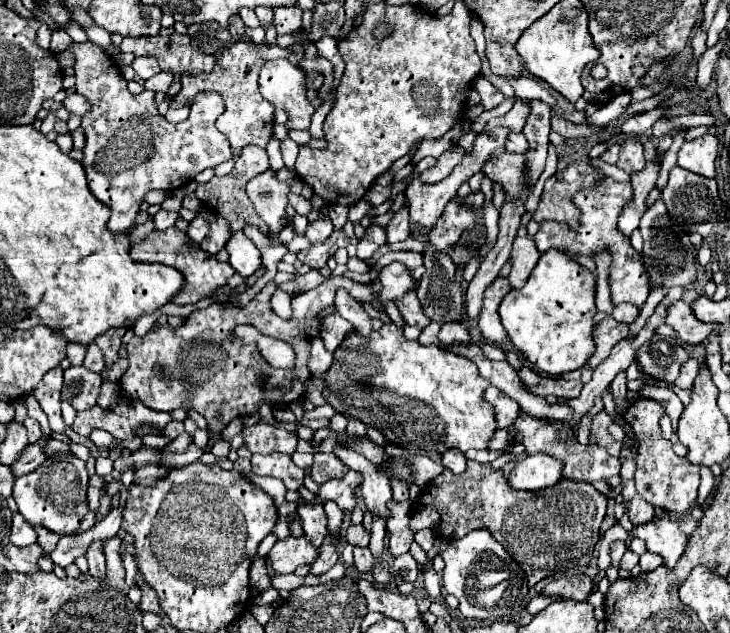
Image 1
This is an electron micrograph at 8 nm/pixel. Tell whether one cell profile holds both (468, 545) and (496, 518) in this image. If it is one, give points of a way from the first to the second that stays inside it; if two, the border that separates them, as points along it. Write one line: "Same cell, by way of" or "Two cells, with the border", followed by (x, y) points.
Two cells, with the border (449, 541), (453, 538), (462, 538), (470, 533), (470, 531), (486, 528), (492, 533), (494, 539), (506, 549), (510, 557), (513, 558)

